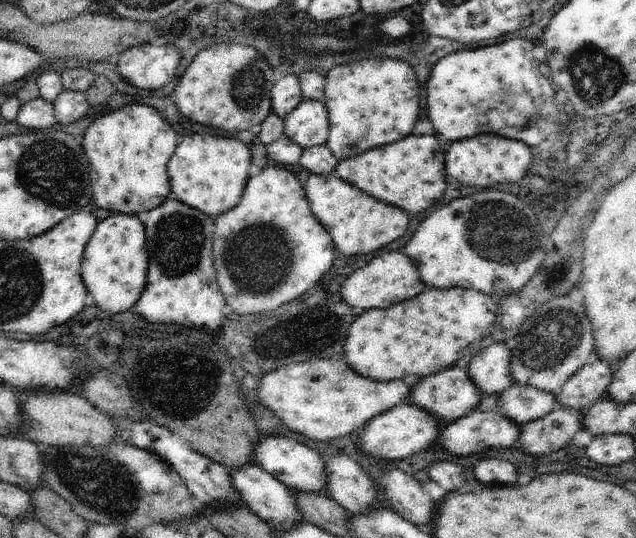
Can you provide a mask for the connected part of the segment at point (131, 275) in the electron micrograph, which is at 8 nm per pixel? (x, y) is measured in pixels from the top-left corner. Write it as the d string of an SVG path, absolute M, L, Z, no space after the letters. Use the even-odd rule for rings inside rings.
M113 213L106 219L97 223L85 250L83 251L83 260L81 276L89 294L95 298L95 306L103 312L117 314L131 309L139 300L145 284L147 284L149 255L146 245L146 228L139 221L137 215L126 215L123 213Z

